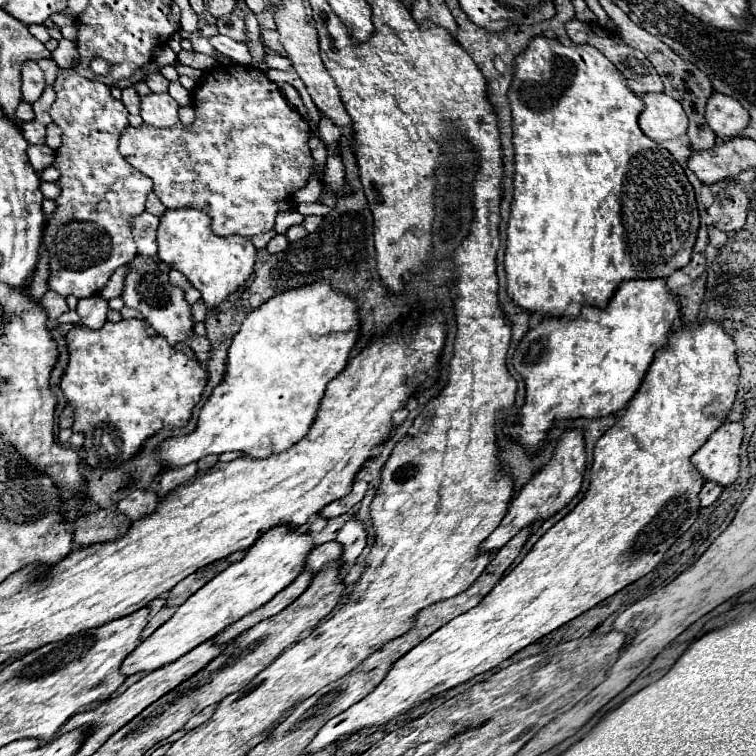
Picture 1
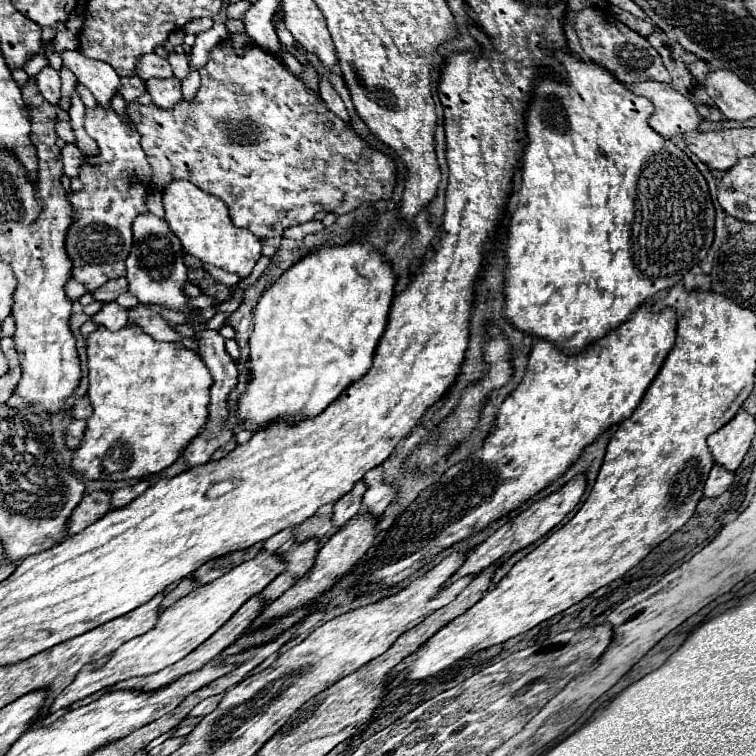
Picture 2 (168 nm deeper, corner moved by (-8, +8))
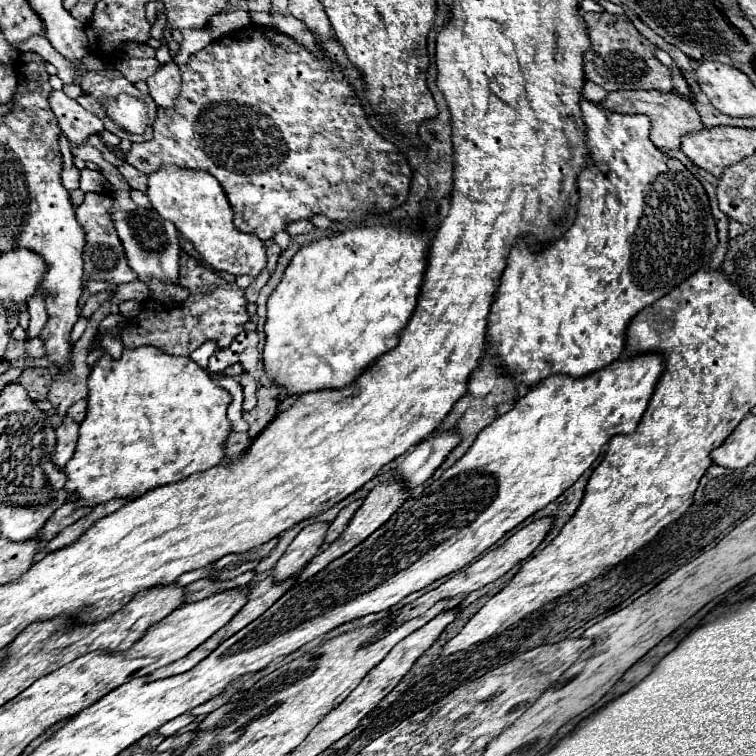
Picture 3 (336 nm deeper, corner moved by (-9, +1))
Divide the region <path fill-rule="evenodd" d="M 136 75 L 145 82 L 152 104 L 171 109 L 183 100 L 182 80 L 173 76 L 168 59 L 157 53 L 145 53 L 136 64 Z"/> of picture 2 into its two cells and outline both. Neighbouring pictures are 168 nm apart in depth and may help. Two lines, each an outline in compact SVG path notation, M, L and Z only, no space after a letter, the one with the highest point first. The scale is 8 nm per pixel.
M145 53L136 64L136 75L143 82L152 77L167 78L173 76L173 70L168 59L164 59L157 53Z
M174 76L152 77L147 79L144 85L153 100L152 104L161 107L161 109L171 109L183 100L182 80L180 78Z

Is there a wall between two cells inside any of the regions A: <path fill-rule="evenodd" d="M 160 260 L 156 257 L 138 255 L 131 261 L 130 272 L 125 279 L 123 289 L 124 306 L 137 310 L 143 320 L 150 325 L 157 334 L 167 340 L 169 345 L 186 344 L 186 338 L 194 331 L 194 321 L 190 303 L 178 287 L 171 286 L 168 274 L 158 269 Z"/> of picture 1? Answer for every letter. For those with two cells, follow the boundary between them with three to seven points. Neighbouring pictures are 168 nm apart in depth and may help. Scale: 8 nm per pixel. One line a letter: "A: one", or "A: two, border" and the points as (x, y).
A: one

